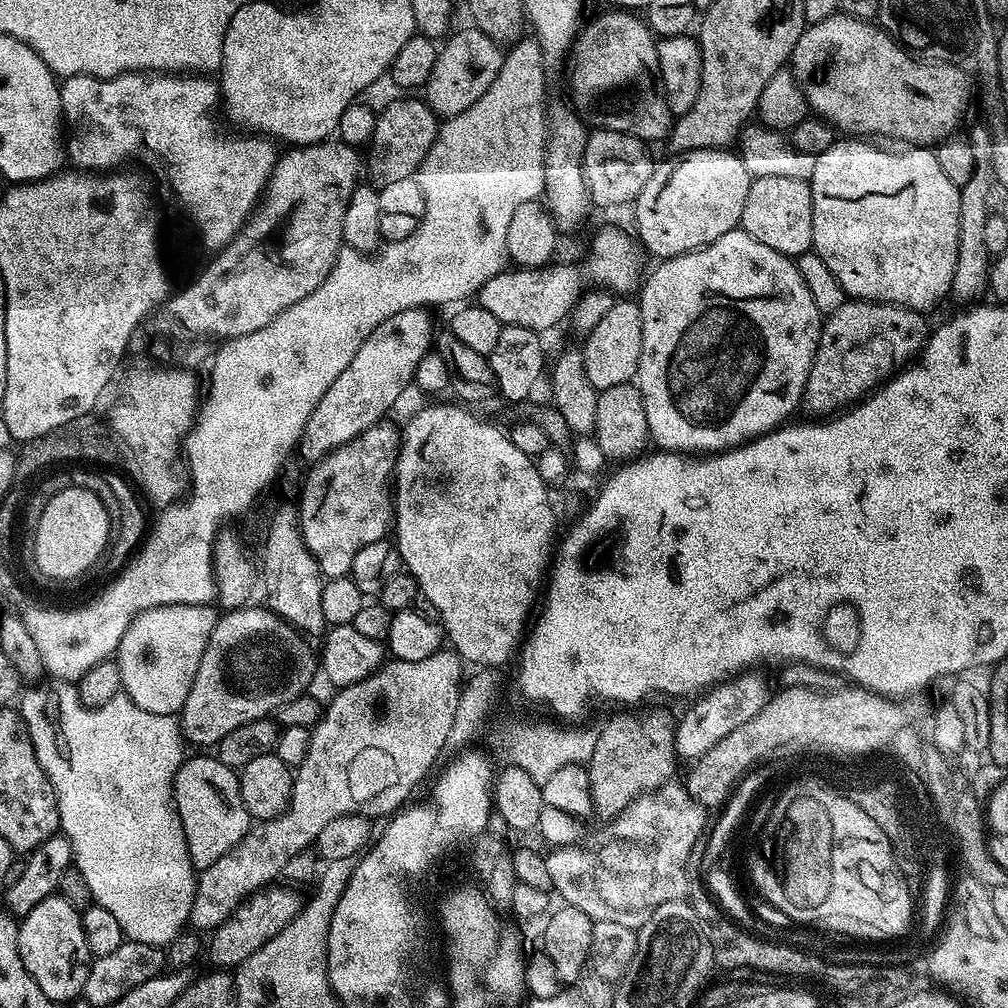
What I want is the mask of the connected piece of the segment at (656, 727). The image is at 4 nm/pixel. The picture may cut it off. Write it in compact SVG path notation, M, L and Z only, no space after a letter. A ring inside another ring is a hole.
M652 708L649 712L624 712L621 716L612 716L602 724L598 734L598 746L594 746L594 754L586 765L590 778L590 794L592 806L604 818L611 818L621 812L627 804L636 800L643 792L652 792L655 788L667 783L673 776L672 771L678 765L676 754L676 725L668 712L660 708Z

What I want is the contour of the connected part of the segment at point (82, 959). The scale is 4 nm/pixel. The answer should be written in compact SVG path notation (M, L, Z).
M53 894L42 902L38 902L38 906L34 906L34 910L30 910L30 914L26 914L19 921L18 954L22 958L22 966L26 966L30 978L34 978L34 982L38 982L42 994L46 994L46 998L51 1000L71 1002L83 993L86 986L90 953L86 946L84 927L80 918L81 913L76 912L74 906L70 906L70 902L66 902L59 894Z

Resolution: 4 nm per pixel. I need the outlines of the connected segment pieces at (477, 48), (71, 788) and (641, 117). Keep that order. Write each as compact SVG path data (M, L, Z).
M474 26L467 27L461 32L453 31L443 41L442 47L436 53L434 70L430 70L430 78L422 89L423 99L440 118L457 116L462 114L462 110L474 106L474 102L478 102L478 98L482 98L482 94L490 90L490 82L498 78L498 70L502 70L505 53L501 45L493 42Z
M48 682L40 687L29 687L27 691L19 697L18 711L20 717L28 723L28 733L32 739L34 750L38 754L38 762L42 762L42 770L46 770L56 791L60 832L67 836L72 844L74 866L80 871L82 878L86 878L93 901L102 905L106 910L110 910L110 914L114 914L114 919L118 922L118 926L122 926L127 939L134 942L167 946L175 936L179 936L181 932L185 931L188 924L188 911L194 902L198 875L197 869L192 866L192 859L188 853L186 838L182 830L182 822L176 813L176 801L172 799L172 783L177 770L186 759L186 751L184 752L186 741L180 730L179 719L166 714L150 714L146 710L142 710L142 706L135 704L129 696L123 694L110 698L110 702L106 702L106 706L101 708L86 708L77 700L76 688L68 682Z
M611 11L587 21L576 37L570 56L575 111L589 125L625 132L633 140L665 139L674 127L674 117L660 85L657 37L635 11Z

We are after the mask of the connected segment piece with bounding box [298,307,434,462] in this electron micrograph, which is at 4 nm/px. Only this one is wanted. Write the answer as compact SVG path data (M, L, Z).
M427 307L402 310L386 322L379 324L358 346L358 354L350 361L350 366L334 378L330 390L322 394L322 402L314 406L314 414L304 427L298 445L299 455L304 455L308 462L315 462L327 452L350 442L362 430L379 424L384 416L400 400L400 395L412 384L412 375L423 358L434 344L432 316Z

